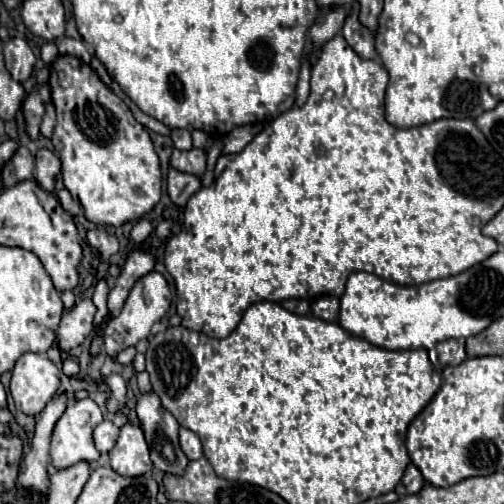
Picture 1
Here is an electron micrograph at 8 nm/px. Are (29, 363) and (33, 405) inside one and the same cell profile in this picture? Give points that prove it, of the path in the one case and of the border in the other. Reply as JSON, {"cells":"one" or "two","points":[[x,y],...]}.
{"cells":"one","points":[[35,403]]}

